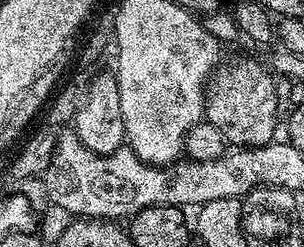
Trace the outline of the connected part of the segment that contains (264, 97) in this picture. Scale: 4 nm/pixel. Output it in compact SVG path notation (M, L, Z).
M251 59L225 67L210 80L205 92L206 122L212 123L228 144L240 148L267 146L276 138L275 126L281 123L281 104L275 92L276 76Z

